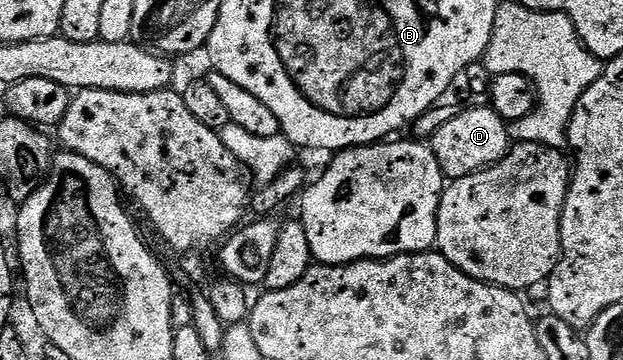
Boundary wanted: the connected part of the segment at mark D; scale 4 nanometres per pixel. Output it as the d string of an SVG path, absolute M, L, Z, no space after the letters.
M492 107L462 109L459 115L447 119L447 123L433 133L431 148L446 178L458 181L505 158L511 148L507 122Z

